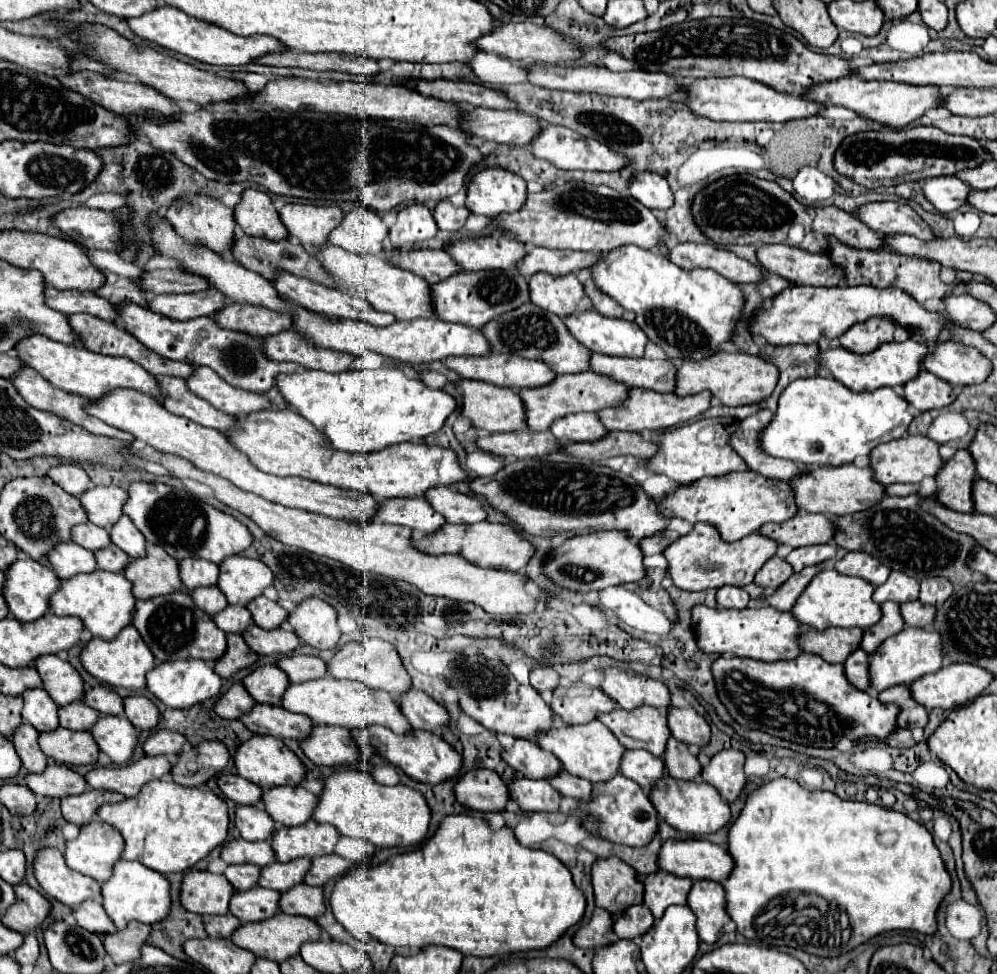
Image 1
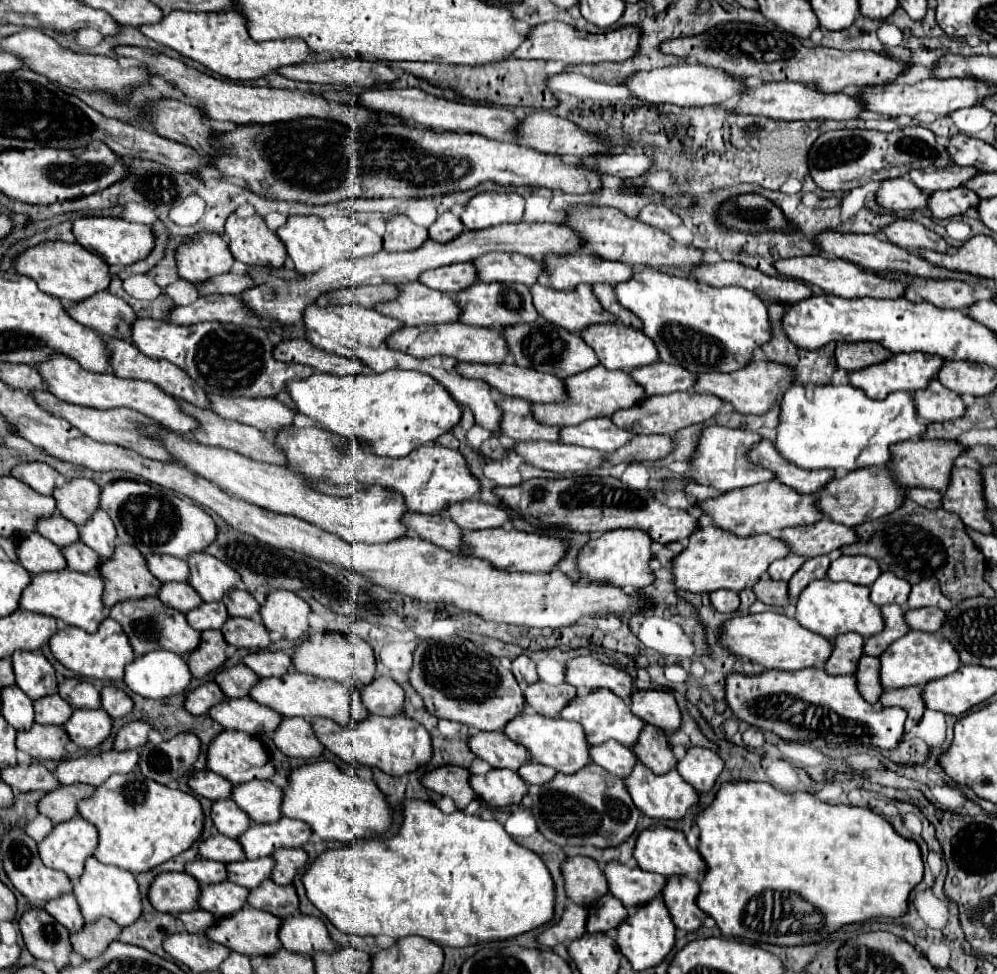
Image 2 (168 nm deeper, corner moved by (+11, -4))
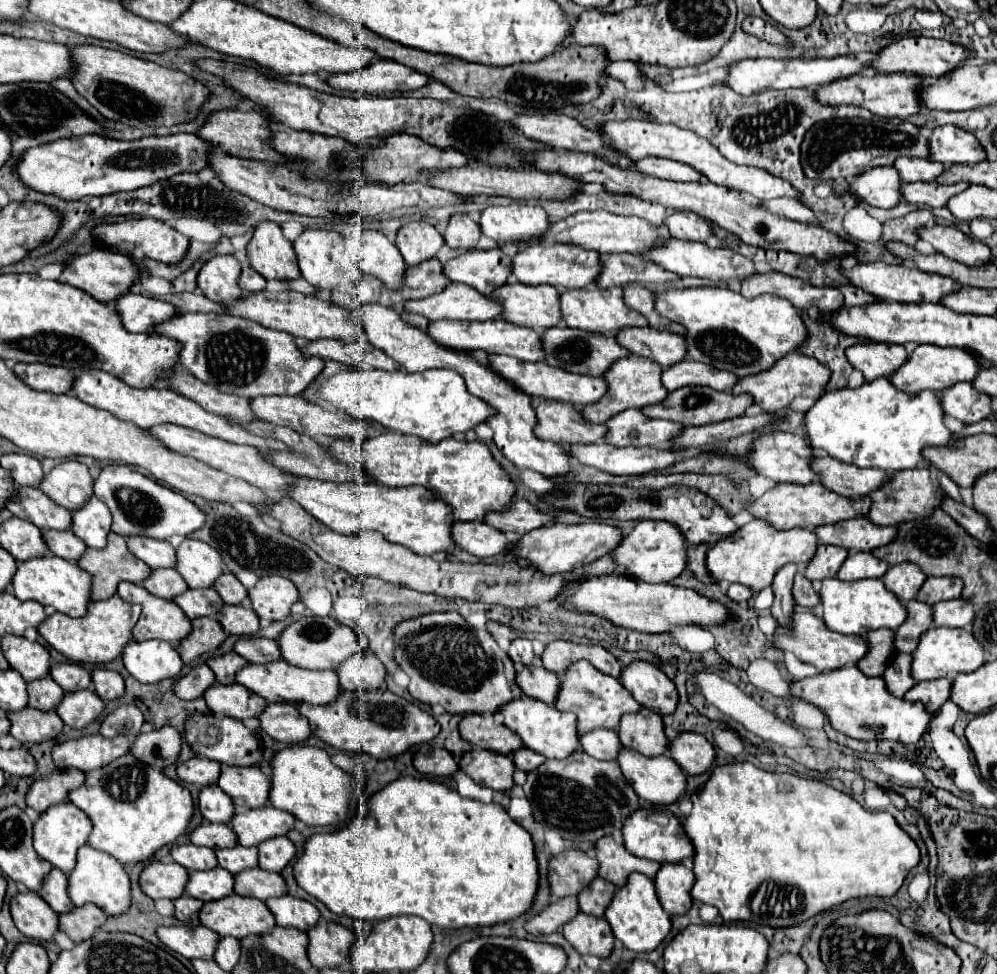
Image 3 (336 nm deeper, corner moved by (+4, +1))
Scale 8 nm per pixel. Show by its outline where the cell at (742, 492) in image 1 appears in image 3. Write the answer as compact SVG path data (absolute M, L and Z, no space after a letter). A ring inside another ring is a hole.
M818 481L810 485L794 485L794 483L778 483L776 487L768 489L760 499L754 499L748 505L748 513L752 513L758 519L764 519L772 523L776 529L792 529L792 527L804 527L804 529L816 529L826 523L840 523L856 517L866 517L870 511L870 497L850 499L840 497L832 493L830 489L824 489Z

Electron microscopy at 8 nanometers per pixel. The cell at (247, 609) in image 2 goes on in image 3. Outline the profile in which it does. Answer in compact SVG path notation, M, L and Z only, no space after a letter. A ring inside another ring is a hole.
M224 571L214 581L214 589L222 597L222 601L228 603L228 605L240 605L248 597L248 591L244 589L244 585L230 571Z

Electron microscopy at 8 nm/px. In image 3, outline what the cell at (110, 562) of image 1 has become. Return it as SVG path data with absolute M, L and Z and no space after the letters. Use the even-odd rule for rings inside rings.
M50 529L42 533L44 533L44 541L50 553L66 561L78 561L86 549L86 545L80 539L76 539L76 535L72 535L70 531L52 531Z

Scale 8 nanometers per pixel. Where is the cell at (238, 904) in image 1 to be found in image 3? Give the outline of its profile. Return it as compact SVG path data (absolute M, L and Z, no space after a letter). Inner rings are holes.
M208 869L208 871L196 871L188 875L188 883L184 891L200 901L214 901L222 899L226 895L232 895L234 891L234 875L226 869Z

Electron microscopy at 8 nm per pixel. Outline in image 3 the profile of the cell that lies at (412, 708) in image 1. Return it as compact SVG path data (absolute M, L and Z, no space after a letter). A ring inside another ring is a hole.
M364 649L364 653L354 653L352 657L348 657L348 661L342 661L336 673L342 689L378 689L378 687L384 687L386 669L370 649Z

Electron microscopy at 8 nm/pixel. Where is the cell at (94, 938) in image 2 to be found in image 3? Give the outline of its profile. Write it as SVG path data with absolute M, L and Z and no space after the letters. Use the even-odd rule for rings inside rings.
M96 905L74 907L72 913L58 915L60 931L64 931L74 943L90 939L106 921L106 913Z

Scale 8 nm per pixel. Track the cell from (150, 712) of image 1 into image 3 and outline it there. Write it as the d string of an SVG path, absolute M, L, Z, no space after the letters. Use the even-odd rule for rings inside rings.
M94 669L90 675L92 675L92 683L100 699L112 701L124 695L124 679L116 671Z

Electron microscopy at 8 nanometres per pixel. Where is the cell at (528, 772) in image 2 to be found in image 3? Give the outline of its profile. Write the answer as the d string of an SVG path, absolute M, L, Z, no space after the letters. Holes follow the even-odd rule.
M520 747L520 749L516 749L516 753L512 753L512 761L514 761L514 765L518 769L532 771L532 769L540 767L546 759L540 753L536 753L536 751L528 749L528 747Z

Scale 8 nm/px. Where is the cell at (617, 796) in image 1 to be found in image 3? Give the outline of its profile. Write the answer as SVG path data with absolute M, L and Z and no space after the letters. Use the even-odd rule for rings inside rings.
M580 749L560 761L546 759L540 769L528 773L522 789L532 805L534 819L572 841L598 841L612 835L622 829L628 813L640 807L634 789L624 781L616 761L600 761Z

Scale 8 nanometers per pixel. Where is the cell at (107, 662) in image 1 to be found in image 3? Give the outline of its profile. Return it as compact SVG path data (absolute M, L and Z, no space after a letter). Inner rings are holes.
M112 595L108 601L90 601L88 613L84 617L72 619L64 613L48 615L38 633L64 657L76 663L108 663L122 655L124 645L132 637L132 627L140 617L140 605L132 605L122 601L118 595Z

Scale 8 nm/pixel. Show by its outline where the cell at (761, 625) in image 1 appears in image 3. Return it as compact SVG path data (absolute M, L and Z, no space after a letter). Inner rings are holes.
M796 611L792 615L792 627L786 629L786 627L778 627L776 629L776 647L780 647L782 651L790 651L794 653L800 661L804 663L810 663L818 669L840 669L840 667L846 667L850 663L858 663L866 653L868 653L868 643L864 637L860 635L842 635L842 633L836 633L836 631L830 631L824 621L812 613L802 613L802 611Z

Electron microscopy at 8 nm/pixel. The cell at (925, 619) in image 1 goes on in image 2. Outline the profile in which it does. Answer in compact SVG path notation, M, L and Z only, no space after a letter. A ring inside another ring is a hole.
M917 608L905 612L905 622L913 630L921 632L937 632L945 620L945 612L937 608Z

